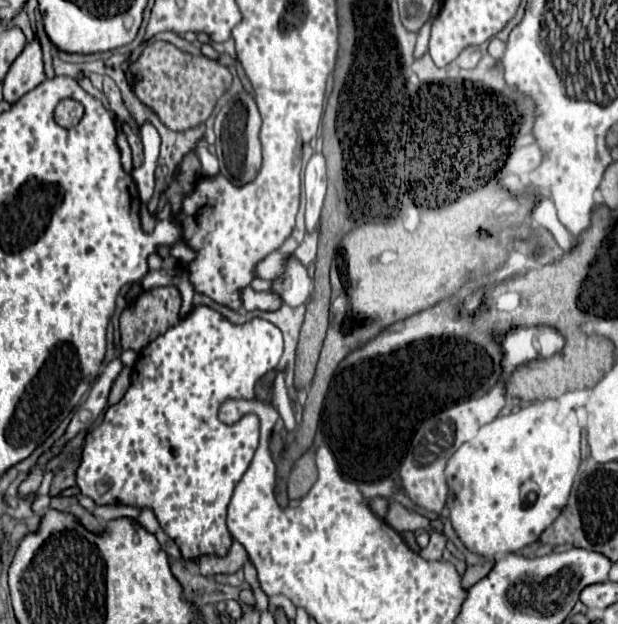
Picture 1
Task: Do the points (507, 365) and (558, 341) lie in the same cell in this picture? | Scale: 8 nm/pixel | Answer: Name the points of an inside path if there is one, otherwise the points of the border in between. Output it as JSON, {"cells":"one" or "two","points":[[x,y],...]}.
{"cells":"one","points":[[530,333]]}

